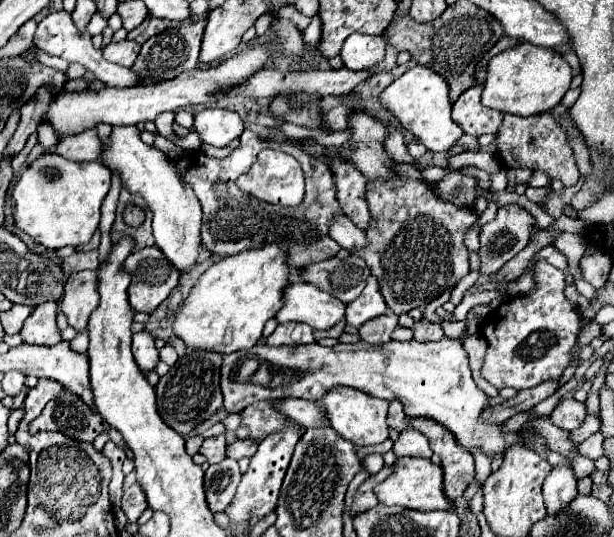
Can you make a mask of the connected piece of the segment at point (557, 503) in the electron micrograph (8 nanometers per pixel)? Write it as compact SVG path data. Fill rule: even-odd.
M554 467L544 481L544 501L548 513L558 513L576 495L576 477L570 467Z

